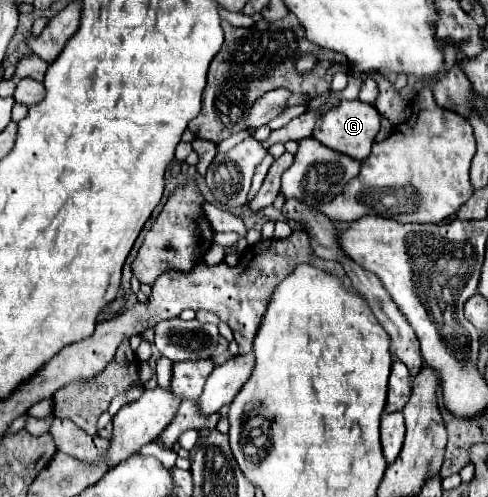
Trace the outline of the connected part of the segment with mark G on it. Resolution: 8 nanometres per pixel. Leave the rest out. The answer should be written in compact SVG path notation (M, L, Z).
M343 100L337 108L325 112L313 130L313 138L325 144L327 148L333 148L353 160L363 162L371 154L371 146L375 142L375 136L381 128L381 114L373 104L365 104L361 100Z

